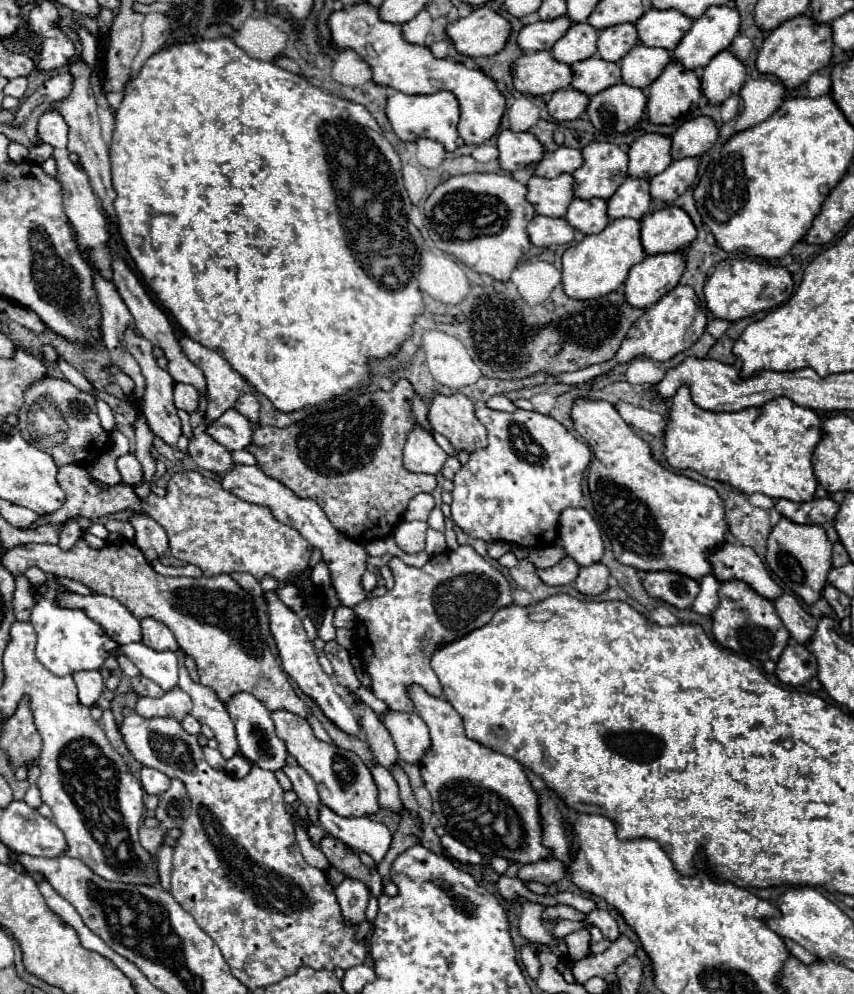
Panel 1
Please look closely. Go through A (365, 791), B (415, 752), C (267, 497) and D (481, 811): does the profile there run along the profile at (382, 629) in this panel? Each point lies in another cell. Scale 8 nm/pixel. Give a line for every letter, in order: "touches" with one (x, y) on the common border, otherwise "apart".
A: apart
B: touches (402, 711)
C: touches (359, 603)
D: touches (424, 691)

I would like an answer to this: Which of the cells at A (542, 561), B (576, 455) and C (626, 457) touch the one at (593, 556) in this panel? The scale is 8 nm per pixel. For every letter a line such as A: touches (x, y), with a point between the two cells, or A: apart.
A: touches (562, 547)
B: touches (559, 517)
C: touches (601, 529)

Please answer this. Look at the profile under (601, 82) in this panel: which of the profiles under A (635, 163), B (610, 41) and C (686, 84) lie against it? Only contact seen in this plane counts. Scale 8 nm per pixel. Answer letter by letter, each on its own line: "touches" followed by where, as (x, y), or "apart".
A: apart
B: touches (606, 59)
C: apart

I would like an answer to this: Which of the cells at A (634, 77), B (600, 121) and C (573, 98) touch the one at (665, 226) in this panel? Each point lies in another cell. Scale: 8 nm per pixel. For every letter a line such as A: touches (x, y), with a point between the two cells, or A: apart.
A: apart
B: apart
C: apart

